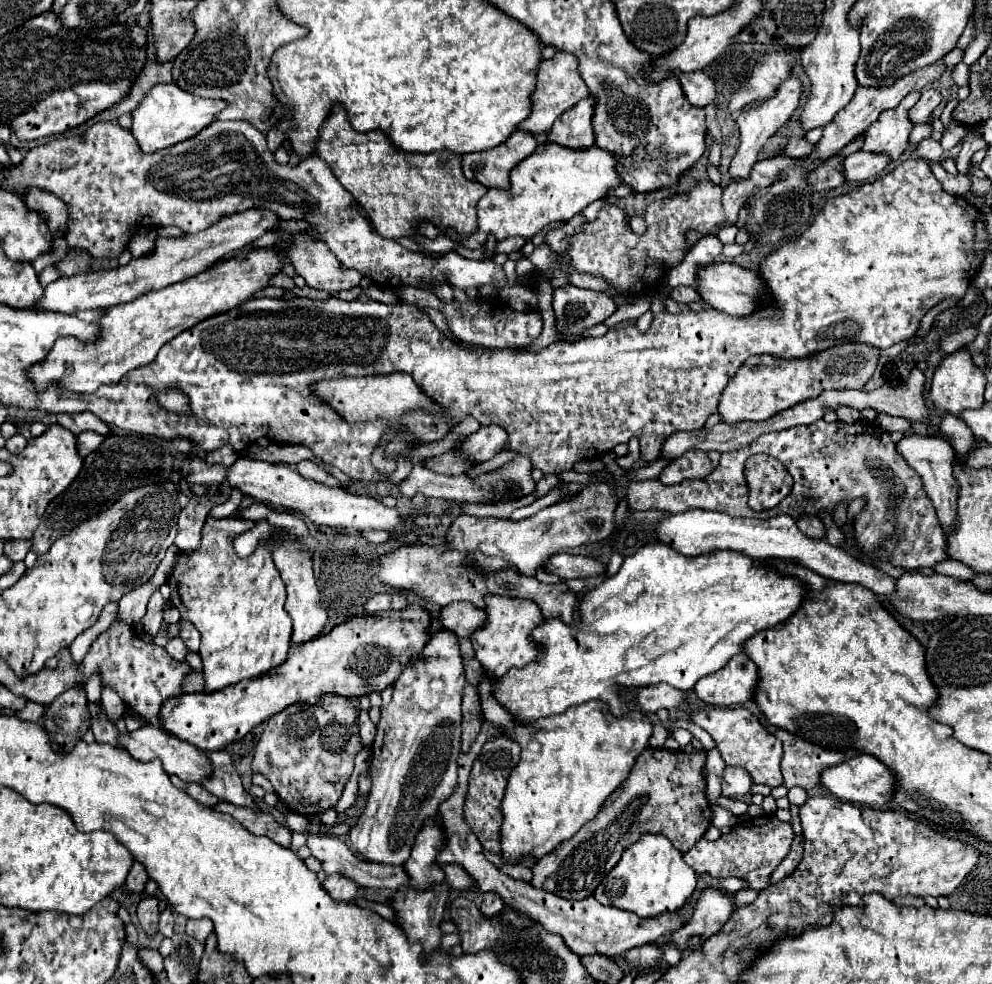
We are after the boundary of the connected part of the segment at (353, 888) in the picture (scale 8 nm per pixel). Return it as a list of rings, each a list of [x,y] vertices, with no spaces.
[[[328,875],[322,881],[322,887],[336,901],[354,901],[354,897],[358,893],[358,885],[344,875]]]

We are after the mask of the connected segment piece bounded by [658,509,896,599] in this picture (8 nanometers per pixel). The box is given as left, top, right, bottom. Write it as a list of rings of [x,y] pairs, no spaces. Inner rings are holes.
[[[692,509],[688,513],[676,513],[664,519],[658,527],[658,537],[660,541],[668,543],[674,551],[682,555],[704,555],[704,553],[726,549],[726,551],[748,555],[754,561],[760,561],[766,557],[780,557],[786,561],[796,561],[820,573],[822,577],[842,581],[842,583],[860,583],[866,589],[874,591],[880,599],[888,599],[896,589],[896,581],[890,575],[870,565],[860,563],[858,559],[848,555],[848,551],[844,551],[842,547],[832,547],[826,539],[806,537],[798,529],[794,519],[788,515],[778,515],[770,519],[740,519],[740,517],[728,517],[726,513],[718,513],[718,511]]]

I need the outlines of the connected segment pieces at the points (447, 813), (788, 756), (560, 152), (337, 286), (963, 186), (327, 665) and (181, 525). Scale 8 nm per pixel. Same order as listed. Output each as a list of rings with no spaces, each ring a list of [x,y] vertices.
[[[486,720],[482,723],[480,733],[475,742],[470,745],[470,749],[466,753],[460,753],[460,761],[458,761],[458,785],[454,789],[454,793],[440,803],[440,819],[444,823],[444,835],[446,835],[446,845],[438,857],[438,863],[454,863],[460,865],[474,883],[474,893],[496,893],[502,897],[502,901],[506,901],[508,907],[532,917],[532,921],[544,925],[544,929],[548,933],[556,933],[564,939],[566,947],[572,953],[578,955],[606,955],[606,957],[618,957],[622,951],[632,949],[632,947],[640,947],[652,941],[660,941],[662,937],[670,937],[678,927],[684,927],[688,923],[688,919],[692,917],[694,905],[686,901],[686,905],[680,907],[680,911],[676,913],[666,913],[660,917],[650,917],[650,919],[642,919],[636,917],[634,913],[628,911],[620,911],[616,907],[606,907],[600,905],[598,901],[594,901],[594,897],[586,897],[582,901],[570,901],[564,897],[558,897],[554,893],[548,893],[544,889],[536,889],[532,885],[528,885],[526,881],[518,881],[512,879],[510,875],[502,873],[498,867],[494,867],[486,857],[484,857],[484,849],[478,841],[478,837],[470,831],[470,827],[466,825],[464,817],[462,817],[462,805],[464,805],[464,797],[466,797],[466,787],[468,787],[468,775],[472,769],[472,763],[476,759],[476,755],[480,753],[485,742],[494,739],[501,734],[501,730],[492,726]]]
[[[784,729],[770,731],[776,739],[784,745],[784,757],[782,757],[782,775],[784,785],[790,787],[802,787],[806,791],[820,785],[820,773],[828,769],[830,765],[838,765],[846,759],[844,753],[838,753],[838,757],[822,757],[822,749],[810,741],[804,741]]]
[[[538,145],[538,149],[520,161],[510,173],[510,189],[488,189],[488,193],[478,201],[478,227],[468,237],[452,233],[452,229],[438,229],[436,225],[420,225],[420,237],[452,237],[460,241],[466,249],[480,249],[488,235],[502,241],[510,235],[534,237],[546,225],[556,221],[568,221],[580,213],[588,203],[602,199],[610,187],[620,185],[620,177],[614,171],[616,157],[596,145],[584,151],[574,151],[560,145]]]
[[[302,233],[284,235],[278,243],[286,241],[288,237],[296,237],[296,245],[292,245],[288,255],[298,275],[306,279],[306,285],[328,293],[336,293],[342,289],[352,289],[360,283],[362,275],[356,269],[346,269],[324,241],[312,241],[308,233]]]
[[[932,163],[932,173],[936,175],[936,179],[942,183],[942,187],[944,187],[944,191],[946,193],[952,193],[952,195],[964,195],[968,189],[970,189],[970,179],[968,179],[968,175],[958,175],[958,177],[954,177],[954,175],[950,175],[950,173],[946,173],[944,171],[944,167],[940,165],[940,163]]]
[[[418,605],[402,611],[388,609],[354,617],[334,627],[328,635],[292,647],[288,659],[262,677],[244,679],[216,693],[188,693],[164,701],[160,723],[168,733],[202,751],[224,749],[228,743],[242,739],[250,729],[292,703],[314,703],[324,693],[362,697],[372,691],[382,691],[392,685],[412,657],[424,649],[430,639],[428,629],[428,611]]]
[[[216,493],[214,497],[206,495],[194,495],[188,499],[188,505],[182,509],[178,519],[178,535],[176,535],[176,547],[178,549],[196,549],[200,545],[200,531],[202,525],[210,513],[210,509],[218,503],[226,503],[228,497],[222,493]]]

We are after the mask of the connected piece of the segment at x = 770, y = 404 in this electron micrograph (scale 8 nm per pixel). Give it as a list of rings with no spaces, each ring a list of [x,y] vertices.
[[[844,343],[824,349],[804,359],[782,361],[780,365],[742,365],[740,371],[730,379],[728,387],[722,393],[718,411],[722,421],[740,423],[740,421],[766,421],[772,415],[794,407],[806,399],[818,397],[822,391],[844,391],[844,389],[862,389],[866,381],[874,375],[878,365],[880,349],[864,343]]]

